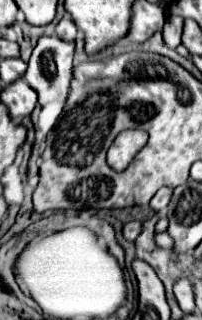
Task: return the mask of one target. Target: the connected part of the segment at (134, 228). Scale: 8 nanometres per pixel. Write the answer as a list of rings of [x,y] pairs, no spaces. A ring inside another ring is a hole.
[[[129,221],[129,223],[125,223],[125,227],[123,227],[125,239],[127,241],[135,241],[139,237],[139,233],[141,233],[141,227],[143,227],[141,221]]]

